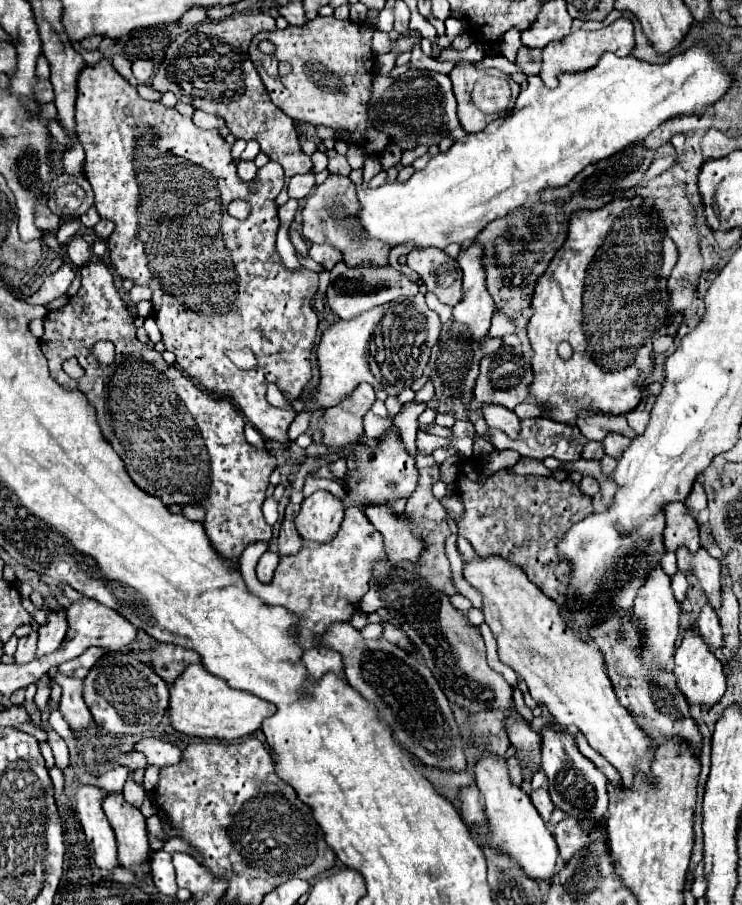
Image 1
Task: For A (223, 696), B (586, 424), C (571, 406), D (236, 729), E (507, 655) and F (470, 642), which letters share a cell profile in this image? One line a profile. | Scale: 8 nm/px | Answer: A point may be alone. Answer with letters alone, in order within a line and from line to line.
A D
B
C
E
F

